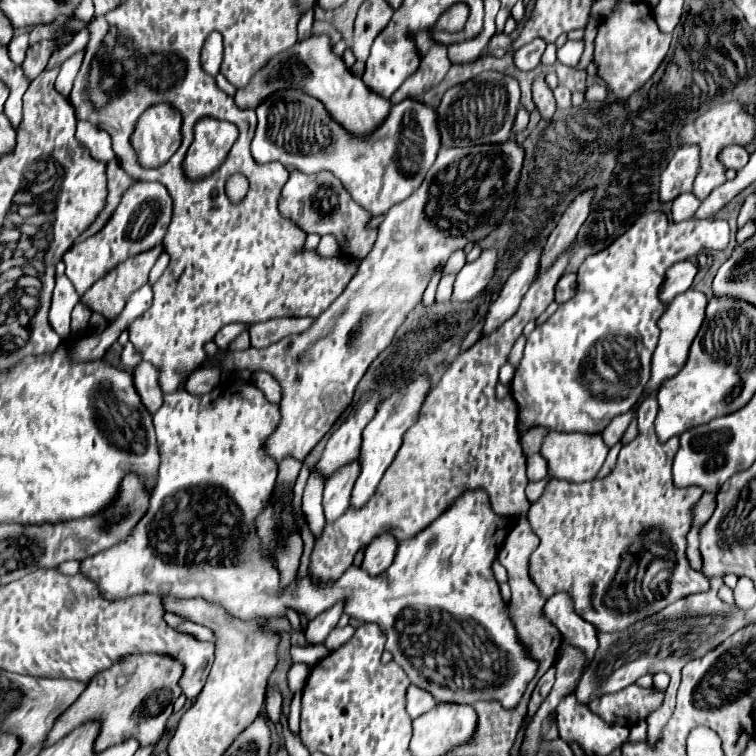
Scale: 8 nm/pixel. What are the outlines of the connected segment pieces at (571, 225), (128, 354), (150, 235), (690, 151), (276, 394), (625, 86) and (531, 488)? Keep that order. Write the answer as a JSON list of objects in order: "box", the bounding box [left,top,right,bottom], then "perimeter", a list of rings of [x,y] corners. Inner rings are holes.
[{"box":[540,190,594,270],"perimeter":[[[586,190],[580,196],[576,196],[572,200],[572,204],[564,210],[558,226],[552,230],[552,234],[548,236],[548,240],[544,244],[540,270],[544,270],[554,258],[558,258],[558,254],[562,254],[562,252],[566,252],[570,248],[570,244],[574,242],[580,226],[584,224],[584,220],[590,214],[592,198],[594,198],[594,190]]]},{"box":[122,342,142,368],"perimeter":[[[128,342],[128,344],[124,346],[124,350],[122,350],[122,364],[124,364],[126,368],[136,368],[140,362],[142,362],[140,352]]]},{"box":[64,182,172,296],"perimeter":[[[136,182],[122,196],[122,202],[118,210],[112,214],[110,222],[96,236],[80,242],[78,246],[74,244],[64,254],[66,276],[74,284],[76,292],[82,296],[96,280],[100,280],[108,270],[112,270],[126,258],[162,244],[170,218],[172,218],[172,198],[168,190],[158,182]]]},{"box":[658,146,698,202],"perimeter":[[[686,146],[686,148],[680,148],[674,158],[668,162],[666,170],[662,172],[660,176],[660,190],[658,190],[658,196],[660,196],[660,202],[672,202],[674,198],[678,198],[680,194],[684,192],[692,192],[692,182],[698,174],[698,146]]]},{"box":[254,372,282,404],"perimeter":[[[256,372],[254,374],[254,384],[264,392],[264,396],[272,402],[278,404],[282,398],[282,386],[278,384],[278,380],[266,372]]]},{"box":[594,2,670,100],"perimeter":[[[620,2],[618,8],[600,22],[596,36],[594,62],[598,66],[598,76],[606,86],[622,100],[634,94],[644,82],[652,78],[664,60],[670,46],[670,36],[662,34],[650,8],[644,2]]]},{"box":[526,480,546,504],"perimeter":[[[540,480],[540,482],[530,482],[530,484],[526,486],[526,498],[528,498],[528,502],[530,502],[530,504],[534,504],[534,502],[542,496],[544,486],[546,486],[546,480]]]}]

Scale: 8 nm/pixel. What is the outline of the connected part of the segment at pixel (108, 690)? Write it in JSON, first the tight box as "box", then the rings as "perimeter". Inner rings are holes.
{"box":[44,654,182,752],"perimeter":[[[142,654],[142,656],[128,656],[124,658],[124,662],[130,666],[130,682],[126,688],[116,690],[114,680],[118,674],[96,674],[88,688],[82,692],[82,696],[78,698],[78,702],[74,702],[74,706],[70,706],[70,710],[66,710],[58,722],[54,724],[54,728],[48,734],[48,740],[44,742],[46,746],[58,742],[60,738],[64,738],[66,734],[70,734],[74,728],[82,726],[88,720],[100,720],[102,722],[102,730],[100,736],[96,738],[96,752],[102,752],[114,744],[124,742],[130,736],[136,736],[140,740],[140,746],[146,744],[154,744],[158,742],[158,738],[164,732],[166,720],[172,714],[172,706],[176,702],[176,698],[180,696],[180,686],[178,680],[182,676],[182,662],[164,654]]]}

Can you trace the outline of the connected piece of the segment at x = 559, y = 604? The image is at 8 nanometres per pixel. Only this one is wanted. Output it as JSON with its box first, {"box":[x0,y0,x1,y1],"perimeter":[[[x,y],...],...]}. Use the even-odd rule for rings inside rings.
{"box":[546,592,598,662],"perimeter":[[[558,592],[552,598],[548,598],[546,601],[546,616],[562,632],[564,644],[572,644],[572,646],[582,648],[588,656],[588,662],[590,662],[594,652],[596,652],[596,642],[598,642],[596,628],[590,622],[586,622],[582,616],[576,614],[570,594]]]}

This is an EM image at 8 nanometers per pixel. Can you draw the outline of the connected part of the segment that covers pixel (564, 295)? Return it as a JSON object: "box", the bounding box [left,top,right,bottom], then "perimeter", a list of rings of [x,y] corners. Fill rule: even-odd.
{"box":[556,272,576,304],"perimeter":[[[566,272],[556,284],[556,302],[562,304],[576,294],[576,274]]]}

